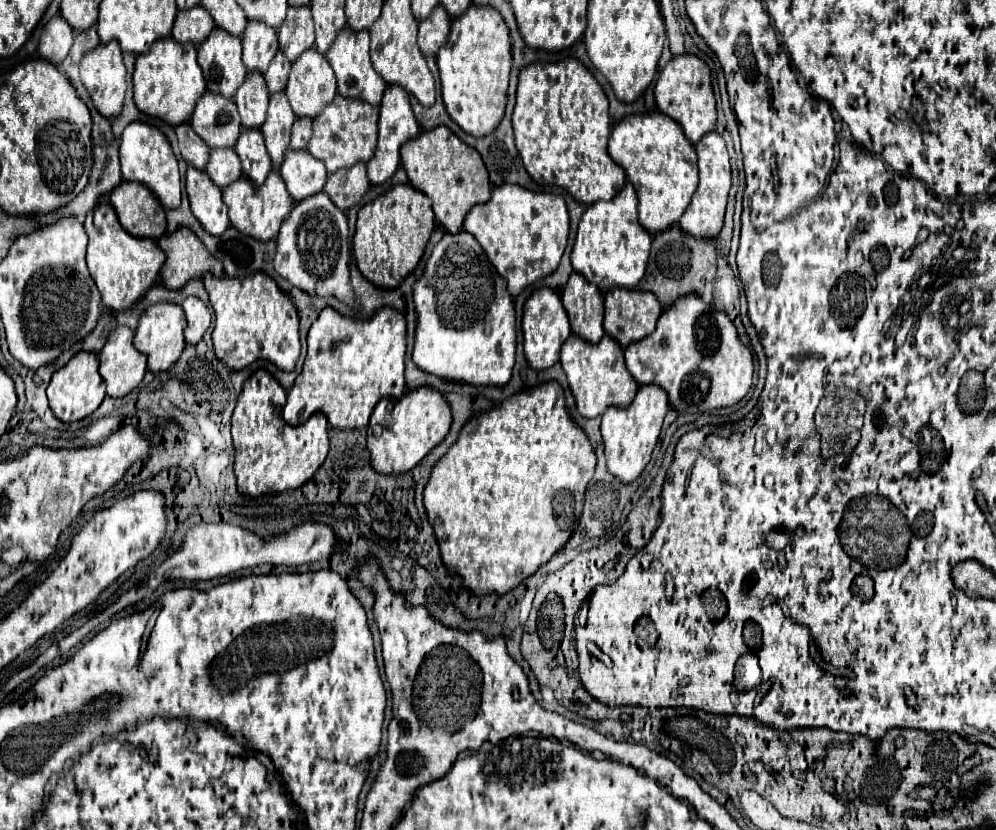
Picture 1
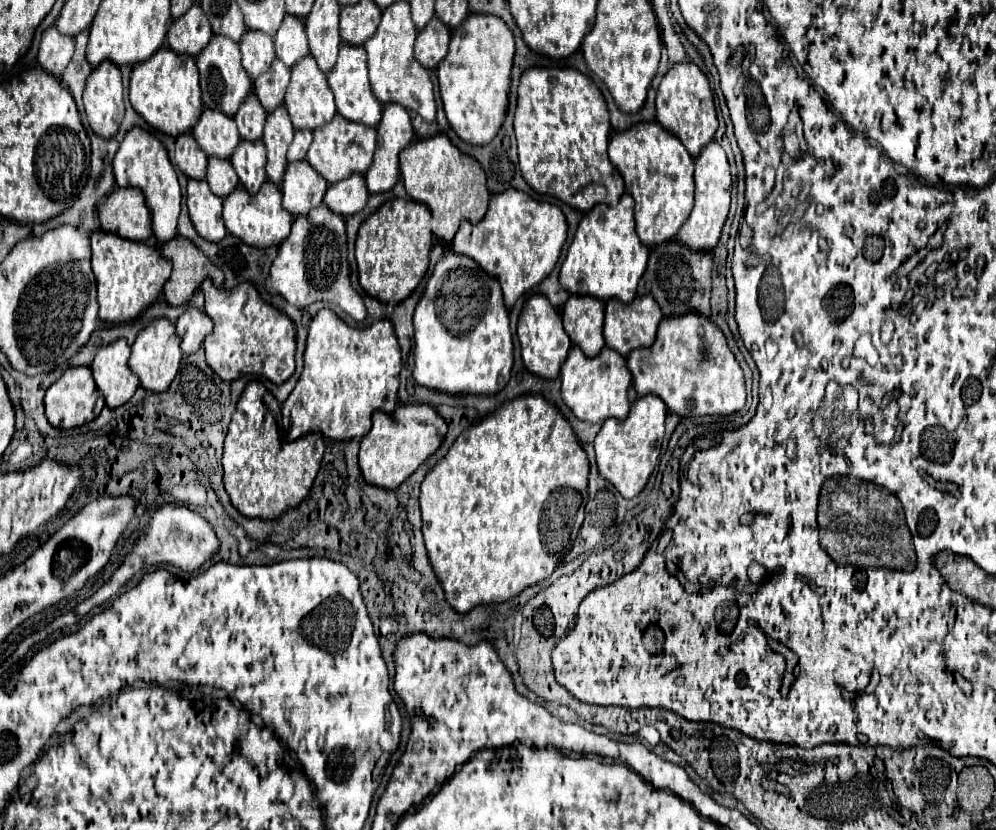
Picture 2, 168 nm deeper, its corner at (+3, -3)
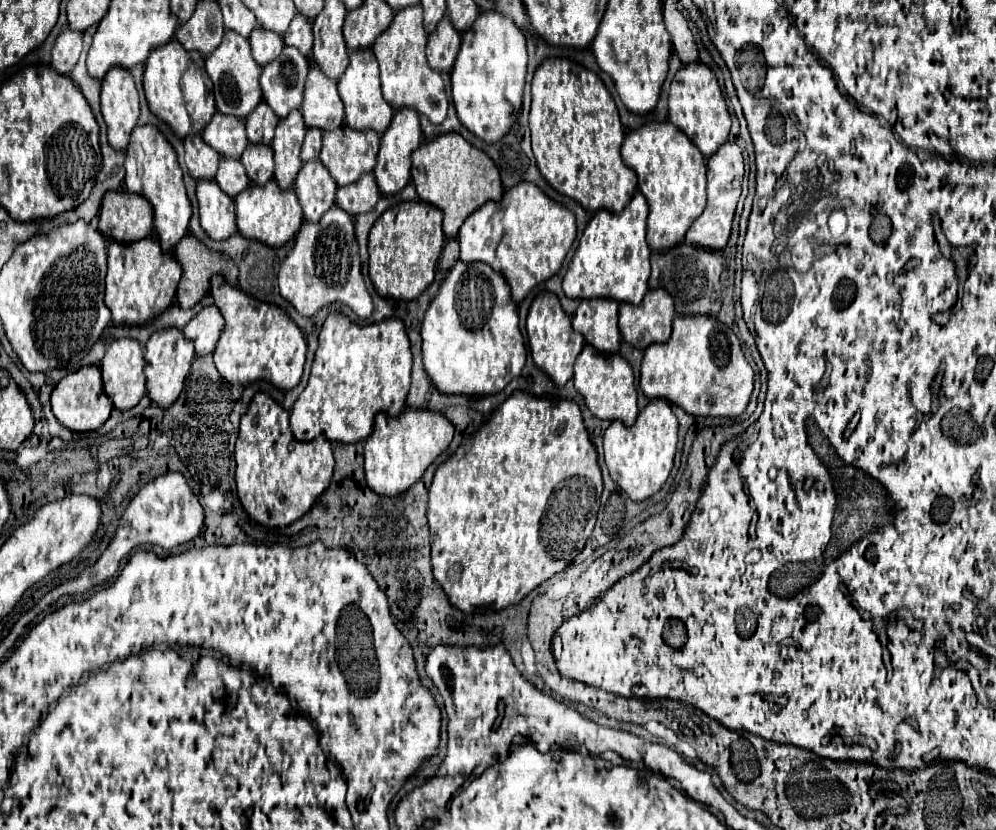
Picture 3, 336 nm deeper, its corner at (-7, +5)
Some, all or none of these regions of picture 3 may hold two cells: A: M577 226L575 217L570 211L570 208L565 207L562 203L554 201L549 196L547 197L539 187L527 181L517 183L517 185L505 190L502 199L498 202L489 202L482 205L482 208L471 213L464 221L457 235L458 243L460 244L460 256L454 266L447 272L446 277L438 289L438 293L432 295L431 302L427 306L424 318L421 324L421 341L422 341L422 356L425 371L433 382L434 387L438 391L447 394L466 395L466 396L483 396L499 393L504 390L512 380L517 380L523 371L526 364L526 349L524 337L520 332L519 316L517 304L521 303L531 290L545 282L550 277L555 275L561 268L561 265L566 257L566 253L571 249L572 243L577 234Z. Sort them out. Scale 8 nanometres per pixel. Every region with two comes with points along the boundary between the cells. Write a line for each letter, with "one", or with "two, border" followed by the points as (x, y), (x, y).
A: two, border (459, 260), (486, 262), (505, 279), (509, 286), (510, 296), (517, 303)

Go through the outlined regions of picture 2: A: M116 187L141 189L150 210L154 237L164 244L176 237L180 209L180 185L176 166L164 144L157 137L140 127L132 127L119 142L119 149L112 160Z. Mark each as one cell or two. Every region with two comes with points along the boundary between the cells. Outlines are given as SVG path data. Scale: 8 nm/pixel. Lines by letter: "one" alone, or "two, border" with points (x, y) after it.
A: one

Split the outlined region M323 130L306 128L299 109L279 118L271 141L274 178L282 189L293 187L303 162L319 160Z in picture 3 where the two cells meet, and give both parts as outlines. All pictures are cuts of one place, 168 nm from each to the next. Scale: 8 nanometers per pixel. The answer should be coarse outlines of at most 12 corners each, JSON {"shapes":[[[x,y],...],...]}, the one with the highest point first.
{"shapes":[[[299,109],[279,118],[273,179],[293,187],[306,130]],[[307,128],[302,162],[319,160],[323,130]]]}

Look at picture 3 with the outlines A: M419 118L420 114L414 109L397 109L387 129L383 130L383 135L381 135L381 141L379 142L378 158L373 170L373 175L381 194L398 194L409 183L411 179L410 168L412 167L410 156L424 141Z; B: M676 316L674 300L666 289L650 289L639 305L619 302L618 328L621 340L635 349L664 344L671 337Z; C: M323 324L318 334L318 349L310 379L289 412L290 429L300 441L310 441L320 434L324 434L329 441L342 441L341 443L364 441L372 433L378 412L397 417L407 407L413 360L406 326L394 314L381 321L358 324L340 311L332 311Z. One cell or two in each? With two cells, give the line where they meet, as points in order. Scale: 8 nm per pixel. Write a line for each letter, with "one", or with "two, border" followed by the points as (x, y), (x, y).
A: one
B: one
C: one

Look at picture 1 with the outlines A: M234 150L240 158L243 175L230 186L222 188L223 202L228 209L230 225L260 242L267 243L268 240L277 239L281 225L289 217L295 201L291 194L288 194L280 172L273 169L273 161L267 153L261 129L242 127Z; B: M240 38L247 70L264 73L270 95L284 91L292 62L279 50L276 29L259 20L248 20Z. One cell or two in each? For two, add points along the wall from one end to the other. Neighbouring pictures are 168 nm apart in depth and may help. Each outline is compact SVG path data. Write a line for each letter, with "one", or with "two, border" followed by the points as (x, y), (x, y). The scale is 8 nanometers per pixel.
A: two, border (272, 168), (260, 185), (256, 185), (243, 174)
B: two, border (278, 49), (270, 61), (264, 72)

